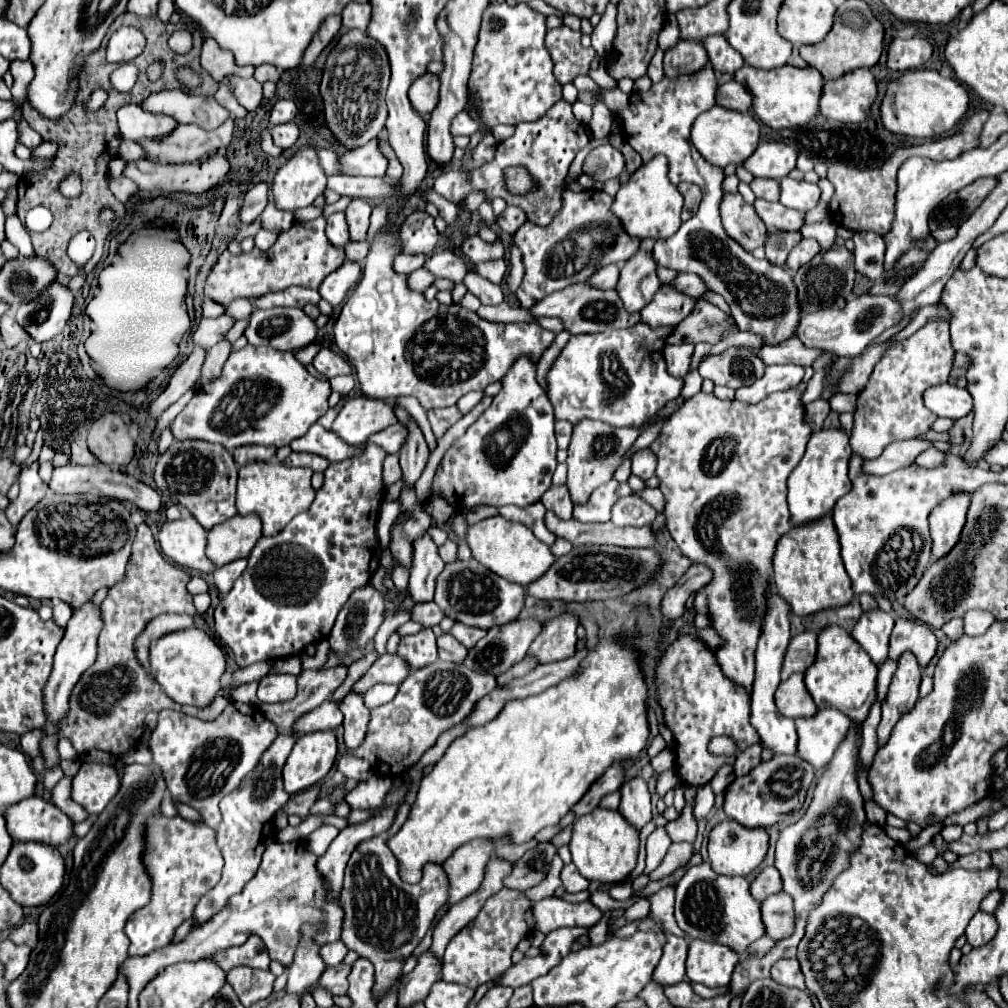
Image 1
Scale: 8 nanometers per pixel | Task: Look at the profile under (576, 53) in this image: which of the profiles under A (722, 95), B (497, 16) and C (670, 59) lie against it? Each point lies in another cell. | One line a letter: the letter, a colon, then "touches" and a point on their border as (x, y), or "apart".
A: apart
B: touches (552, 60)
C: apart

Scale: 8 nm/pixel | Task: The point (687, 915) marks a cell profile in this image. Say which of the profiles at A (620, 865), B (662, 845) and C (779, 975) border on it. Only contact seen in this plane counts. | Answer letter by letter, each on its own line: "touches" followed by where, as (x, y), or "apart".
A: apart
B: apart
C: apart

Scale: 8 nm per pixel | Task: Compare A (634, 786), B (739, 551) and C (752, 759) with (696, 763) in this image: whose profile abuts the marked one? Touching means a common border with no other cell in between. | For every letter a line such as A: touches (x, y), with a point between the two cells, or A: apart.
A: apart
B: touches (727, 677)
C: touches (749, 745)

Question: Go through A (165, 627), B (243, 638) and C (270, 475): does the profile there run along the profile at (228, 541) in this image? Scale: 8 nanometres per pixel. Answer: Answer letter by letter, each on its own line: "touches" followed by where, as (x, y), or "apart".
A: apart
B: touches (254, 545)
C: touches (258, 517)

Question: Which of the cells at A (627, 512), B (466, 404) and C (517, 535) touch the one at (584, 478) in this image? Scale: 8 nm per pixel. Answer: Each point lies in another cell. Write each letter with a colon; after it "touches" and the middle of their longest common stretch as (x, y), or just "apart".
A: apart
B: apart
C: apart

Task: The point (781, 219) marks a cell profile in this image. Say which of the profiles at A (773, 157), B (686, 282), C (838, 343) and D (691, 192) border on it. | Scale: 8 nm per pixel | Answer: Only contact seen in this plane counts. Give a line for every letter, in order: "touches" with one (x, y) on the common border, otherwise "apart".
A: apart
B: apart
C: apart
D: apart

